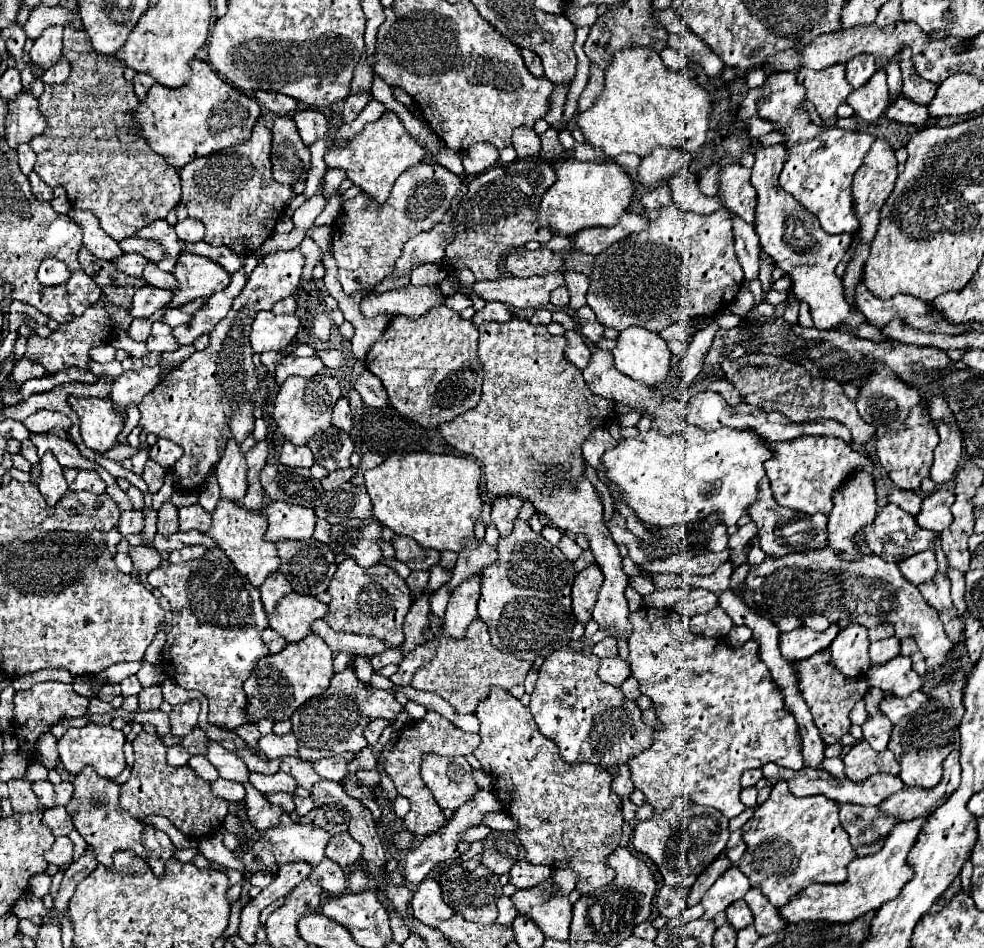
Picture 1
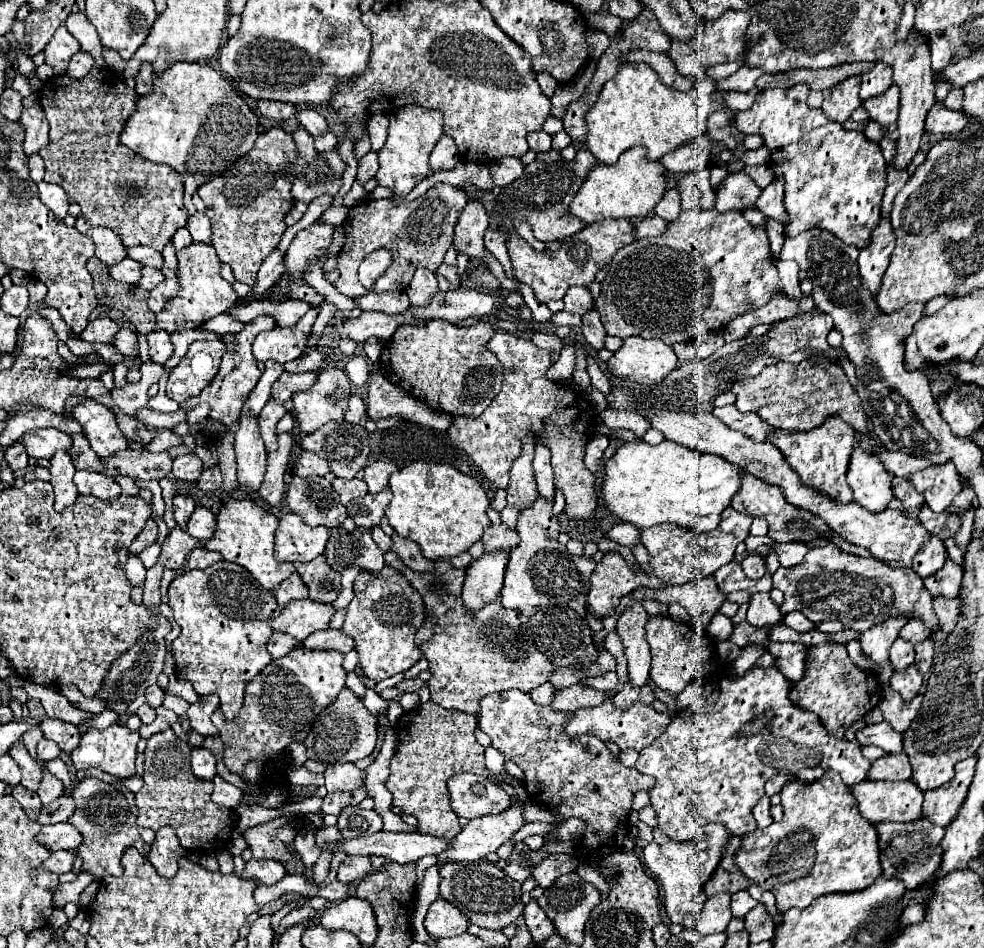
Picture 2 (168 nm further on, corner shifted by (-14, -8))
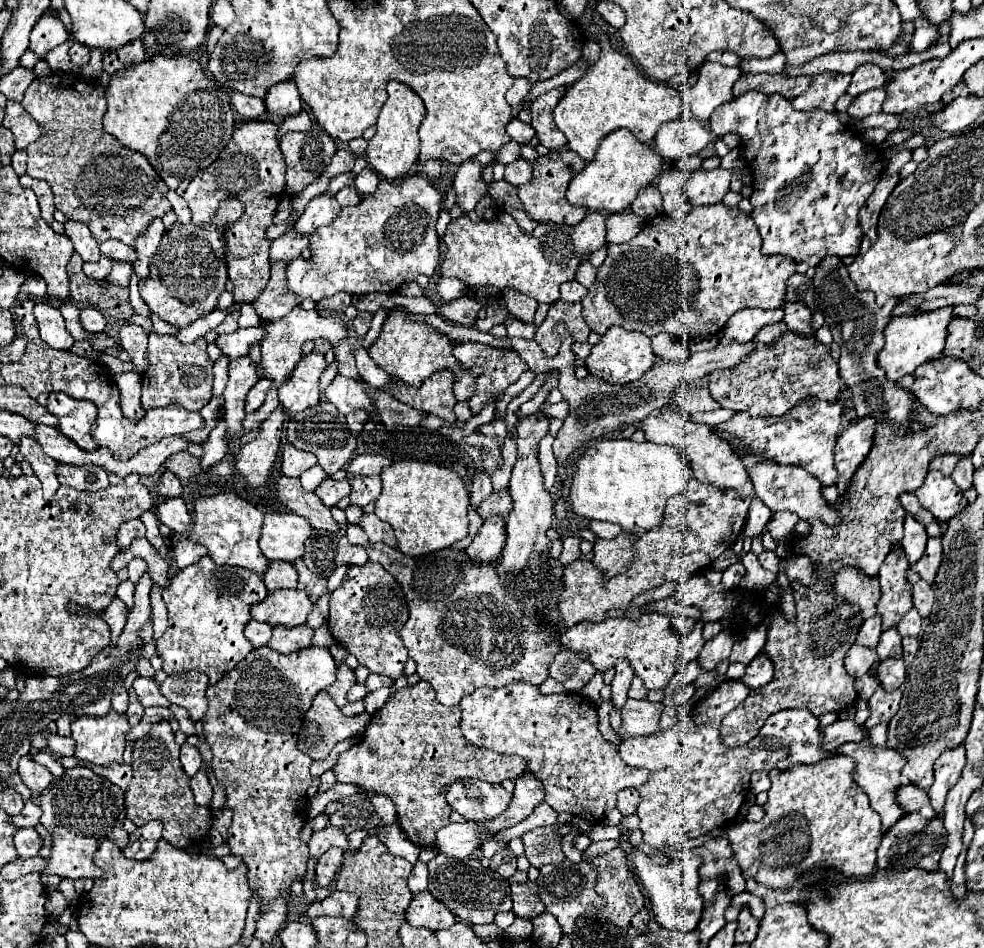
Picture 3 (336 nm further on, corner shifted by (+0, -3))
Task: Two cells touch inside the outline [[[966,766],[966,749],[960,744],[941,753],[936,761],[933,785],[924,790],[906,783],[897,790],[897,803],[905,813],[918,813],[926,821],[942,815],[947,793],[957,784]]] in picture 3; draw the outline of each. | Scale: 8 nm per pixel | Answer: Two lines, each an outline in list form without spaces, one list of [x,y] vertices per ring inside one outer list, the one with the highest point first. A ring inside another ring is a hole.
[[[960,744],[949,751],[941,753],[936,761],[933,785],[928,789],[930,803],[938,815],[946,801],[947,793],[957,784],[963,768],[966,766],[966,749]]]
[[[908,782],[897,790],[897,803],[904,808],[905,813],[918,813],[926,821],[939,816],[931,806],[928,790]]]

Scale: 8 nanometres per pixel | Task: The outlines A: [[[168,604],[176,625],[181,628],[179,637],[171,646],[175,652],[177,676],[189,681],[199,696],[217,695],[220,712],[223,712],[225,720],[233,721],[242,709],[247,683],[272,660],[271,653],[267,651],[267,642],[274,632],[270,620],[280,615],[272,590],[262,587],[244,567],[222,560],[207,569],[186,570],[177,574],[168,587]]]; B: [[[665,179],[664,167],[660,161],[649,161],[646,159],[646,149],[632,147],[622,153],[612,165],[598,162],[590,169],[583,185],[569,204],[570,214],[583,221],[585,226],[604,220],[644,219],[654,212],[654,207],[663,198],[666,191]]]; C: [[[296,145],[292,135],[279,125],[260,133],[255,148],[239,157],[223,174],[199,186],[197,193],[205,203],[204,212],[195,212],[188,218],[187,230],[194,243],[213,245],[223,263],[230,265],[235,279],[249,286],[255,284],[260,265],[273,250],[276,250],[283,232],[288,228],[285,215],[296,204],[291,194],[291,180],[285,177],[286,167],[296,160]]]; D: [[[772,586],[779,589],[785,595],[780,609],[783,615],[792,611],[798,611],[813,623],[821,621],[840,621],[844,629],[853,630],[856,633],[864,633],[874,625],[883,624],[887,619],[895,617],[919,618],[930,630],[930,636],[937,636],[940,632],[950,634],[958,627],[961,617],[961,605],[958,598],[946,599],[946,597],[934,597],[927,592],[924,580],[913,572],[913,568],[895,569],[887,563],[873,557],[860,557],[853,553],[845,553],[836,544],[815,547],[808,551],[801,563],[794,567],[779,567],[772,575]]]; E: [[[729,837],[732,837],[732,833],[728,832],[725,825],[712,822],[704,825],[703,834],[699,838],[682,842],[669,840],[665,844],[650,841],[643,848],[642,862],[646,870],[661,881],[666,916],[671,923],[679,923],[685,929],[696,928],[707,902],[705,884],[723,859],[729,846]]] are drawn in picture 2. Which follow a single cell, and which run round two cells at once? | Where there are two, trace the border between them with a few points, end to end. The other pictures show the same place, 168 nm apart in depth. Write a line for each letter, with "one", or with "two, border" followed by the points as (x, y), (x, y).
A: one
B: one
C: two, border (204, 212), (210, 223), (212, 243)
D: two, border (934, 598), (932, 600), (932, 607), (938, 618), (940, 631)
E: one

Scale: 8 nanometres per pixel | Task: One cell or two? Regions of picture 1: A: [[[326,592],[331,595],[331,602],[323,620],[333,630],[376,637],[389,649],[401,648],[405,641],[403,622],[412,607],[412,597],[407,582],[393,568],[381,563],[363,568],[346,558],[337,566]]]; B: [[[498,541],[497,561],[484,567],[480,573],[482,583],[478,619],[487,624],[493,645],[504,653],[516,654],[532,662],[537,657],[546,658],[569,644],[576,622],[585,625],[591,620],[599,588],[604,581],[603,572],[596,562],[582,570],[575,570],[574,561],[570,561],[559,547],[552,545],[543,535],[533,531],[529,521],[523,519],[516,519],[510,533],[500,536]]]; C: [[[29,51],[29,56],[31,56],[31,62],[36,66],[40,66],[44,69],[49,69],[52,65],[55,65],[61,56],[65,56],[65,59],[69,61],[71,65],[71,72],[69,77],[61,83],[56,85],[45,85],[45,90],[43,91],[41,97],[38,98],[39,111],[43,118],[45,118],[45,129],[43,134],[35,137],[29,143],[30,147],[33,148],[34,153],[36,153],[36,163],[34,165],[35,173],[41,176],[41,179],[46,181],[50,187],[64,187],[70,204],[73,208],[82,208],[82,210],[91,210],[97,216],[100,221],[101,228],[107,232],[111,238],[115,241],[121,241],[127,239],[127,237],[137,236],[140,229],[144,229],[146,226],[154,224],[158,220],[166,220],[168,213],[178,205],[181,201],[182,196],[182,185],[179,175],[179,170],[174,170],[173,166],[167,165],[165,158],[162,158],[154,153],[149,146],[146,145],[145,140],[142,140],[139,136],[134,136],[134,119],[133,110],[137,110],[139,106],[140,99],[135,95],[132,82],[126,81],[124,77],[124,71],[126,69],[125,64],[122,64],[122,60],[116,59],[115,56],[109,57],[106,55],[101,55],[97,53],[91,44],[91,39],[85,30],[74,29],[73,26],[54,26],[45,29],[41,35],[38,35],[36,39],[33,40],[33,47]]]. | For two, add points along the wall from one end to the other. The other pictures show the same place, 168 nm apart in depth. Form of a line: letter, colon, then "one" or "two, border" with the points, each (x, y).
A: one
B: two, border (577, 571), (574, 574), (571, 586), (571, 611), (576, 621)
C: two, border (64, 27), (61, 39), (62, 55)

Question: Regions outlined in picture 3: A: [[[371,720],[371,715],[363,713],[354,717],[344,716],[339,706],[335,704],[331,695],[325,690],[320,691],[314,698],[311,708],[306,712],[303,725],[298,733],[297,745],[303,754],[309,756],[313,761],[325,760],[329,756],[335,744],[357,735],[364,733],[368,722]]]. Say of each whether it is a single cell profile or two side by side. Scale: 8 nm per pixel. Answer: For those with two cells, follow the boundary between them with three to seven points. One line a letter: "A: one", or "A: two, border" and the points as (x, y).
A: one

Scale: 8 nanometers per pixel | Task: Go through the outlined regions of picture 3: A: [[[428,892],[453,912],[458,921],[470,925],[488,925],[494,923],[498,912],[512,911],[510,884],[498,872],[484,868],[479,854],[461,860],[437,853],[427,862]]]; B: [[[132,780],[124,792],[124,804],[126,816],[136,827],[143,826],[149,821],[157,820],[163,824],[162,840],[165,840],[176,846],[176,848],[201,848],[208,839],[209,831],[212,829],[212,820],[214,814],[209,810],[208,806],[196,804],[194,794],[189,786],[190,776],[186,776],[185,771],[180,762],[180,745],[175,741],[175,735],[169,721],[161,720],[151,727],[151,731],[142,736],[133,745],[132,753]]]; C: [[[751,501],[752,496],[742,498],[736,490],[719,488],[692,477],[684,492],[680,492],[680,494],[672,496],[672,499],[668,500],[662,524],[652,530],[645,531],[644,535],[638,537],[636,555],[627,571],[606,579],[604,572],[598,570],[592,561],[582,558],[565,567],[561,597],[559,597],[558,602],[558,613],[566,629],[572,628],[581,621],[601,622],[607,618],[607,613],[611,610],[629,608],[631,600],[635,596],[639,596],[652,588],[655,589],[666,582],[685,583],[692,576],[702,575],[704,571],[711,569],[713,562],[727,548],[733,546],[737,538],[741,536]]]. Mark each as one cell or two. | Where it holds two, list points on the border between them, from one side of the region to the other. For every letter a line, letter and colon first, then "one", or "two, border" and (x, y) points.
A: one
B: one
C: one

